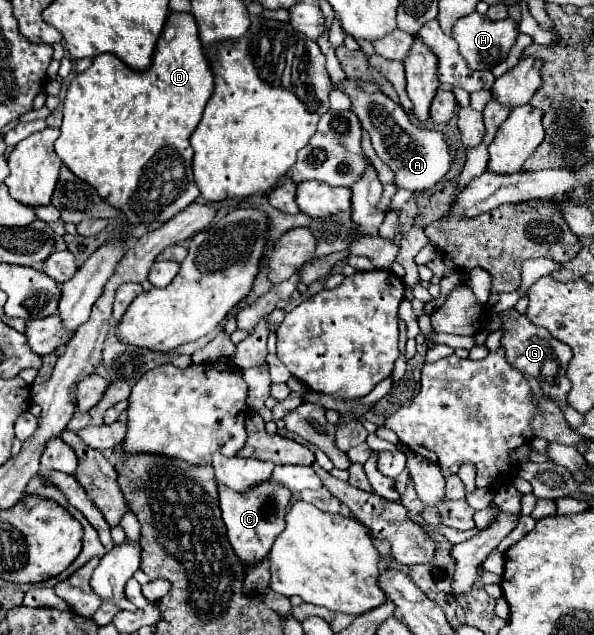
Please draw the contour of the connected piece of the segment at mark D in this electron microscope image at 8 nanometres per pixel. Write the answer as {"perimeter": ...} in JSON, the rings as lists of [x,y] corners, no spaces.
{"perimeter":[[[182,16],[184,20],[176,20],[176,36],[170,42],[164,38],[158,40],[148,70],[138,72],[120,62],[114,54],[100,54],[86,72],[74,76],[64,100],[64,122],[54,142],[56,154],[78,178],[94,186],[98,194],[106,194],[106,200],[118,206],[132,226],[154,220],[166,222],[198,196],[190,170],[192,148],[188,138],[198,126],[204,106],[214,92],[214,74],[200,44],[194,16]]]}

